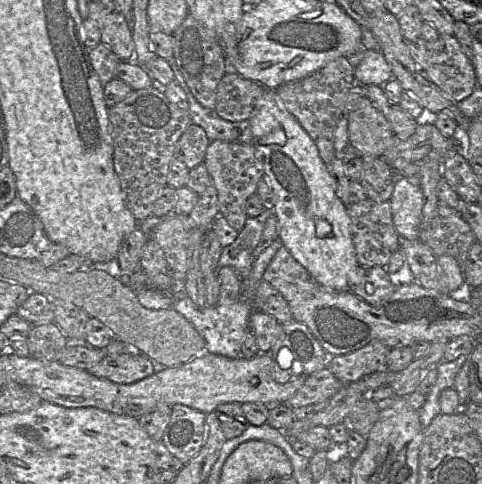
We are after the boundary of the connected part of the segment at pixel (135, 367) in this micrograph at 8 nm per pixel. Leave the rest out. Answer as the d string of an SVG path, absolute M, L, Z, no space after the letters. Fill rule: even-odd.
M127 353L106 355L87 371L118 384L131 384L155 373L149 357Z

